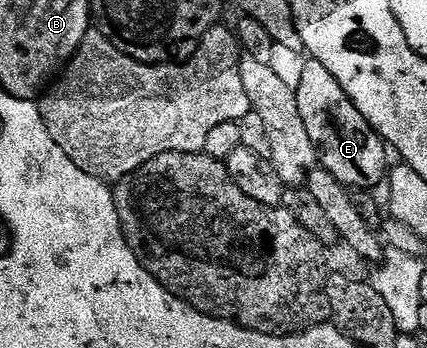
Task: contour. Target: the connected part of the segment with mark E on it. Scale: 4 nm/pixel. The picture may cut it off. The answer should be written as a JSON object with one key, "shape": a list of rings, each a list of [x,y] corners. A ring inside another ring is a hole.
{"shape":[[[306,59],[303,78],[295,91],[299,102],[299,118],[303,118],[303,126],[307,126],[307,138],[311,138],[315,146],[320,167],[335,174],[335,178],[339,178],[339,182],[350,190],[369,190],[374,187],[372,184],[380,180],[382,183],[390,167],[387,145],[369,125],[367,118],[359,114],[343,86],[335,82],[335,74],[331,74],[323,62]]]}

